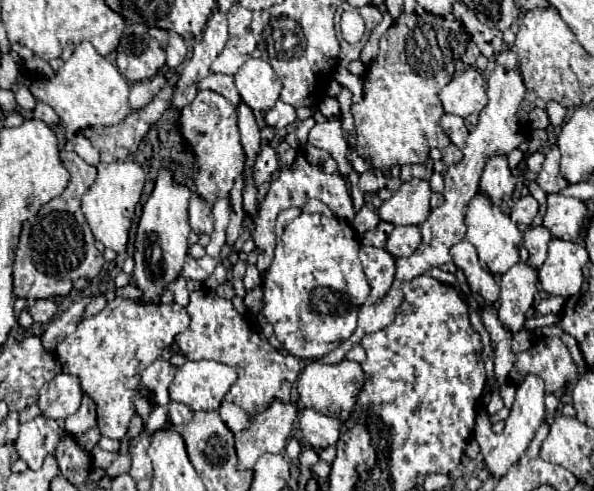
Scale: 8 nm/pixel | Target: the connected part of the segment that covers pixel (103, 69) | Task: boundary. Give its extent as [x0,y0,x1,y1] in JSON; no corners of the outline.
[30,41,130,133]

